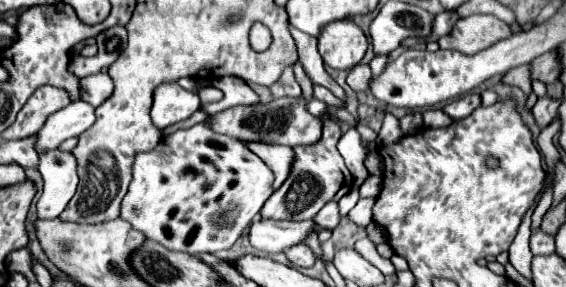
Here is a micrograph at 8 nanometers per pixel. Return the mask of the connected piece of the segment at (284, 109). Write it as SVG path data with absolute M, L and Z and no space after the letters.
M294 64L296 82L302 86L304 98L280 98L268 104L254 104L254 106L232 106L224 112L218 112L210 118L206 118L208 126L214 132L232 136L242 142L266 142L266 144L286 144L286 146L298 146L298 144L316 144L322 136L322 120L312 116L304 104L312 98L312 80L304 72L302 64Z

